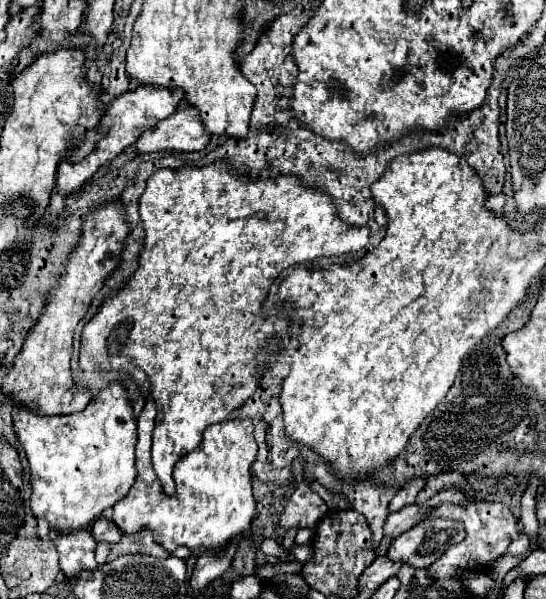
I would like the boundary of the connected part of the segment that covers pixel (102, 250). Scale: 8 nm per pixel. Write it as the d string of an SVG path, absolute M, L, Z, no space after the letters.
M110 202L100 206L86 216L82 226L82 240L68 258L66 274L60 278L48 294L48 306L40 314L40 320L30 330L20 354L14 360L10 372L2 378L2 390L12 398L14 406L28 408L40 416L66 416L72 412L82 412L92 394L88 390L74 388L70 374L70 354L72 354L72 336L78 322L86 316L92 298L100 292L104 278L118 266L120 250L124 238L130 232L126 224L126 212L120 202Z

